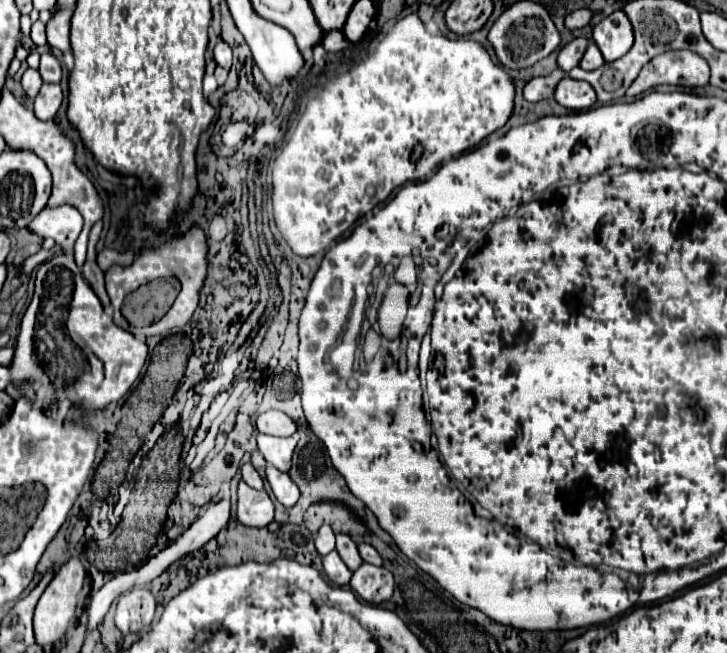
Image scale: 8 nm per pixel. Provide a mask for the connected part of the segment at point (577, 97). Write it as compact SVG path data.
M565 76L553 92L553 98L569 110L587 110L595 104L595 90L587 82L571 80Z

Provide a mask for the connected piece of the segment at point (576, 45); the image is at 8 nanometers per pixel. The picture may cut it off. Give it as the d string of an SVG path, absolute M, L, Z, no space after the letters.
M575 38L575 40L571 40L569 44L565 44L565 46L561 48L559 56L557 56L559 68L561 68L565 74L569 74L569 70L575 68L575 66L579 64L579 60L583 58L585 48L587 48L587 40L585 40L585 38Z

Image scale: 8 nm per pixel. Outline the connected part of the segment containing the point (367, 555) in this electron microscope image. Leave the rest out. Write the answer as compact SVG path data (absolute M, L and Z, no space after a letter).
M359 544L359 554L363 558L363 562L373 564L373 566L381 566L381 556L377 554L377 550L371 544Z

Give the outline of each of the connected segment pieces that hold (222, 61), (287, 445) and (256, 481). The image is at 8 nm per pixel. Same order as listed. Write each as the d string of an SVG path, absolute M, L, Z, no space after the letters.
M219 42L215 46L215 62L225 70L231 68L231 46L227 42Z
M257 434L257 442L259 442L259 452L263 454L269 466L275 466L281 472L289 472L291 456L297 444L295 438L275 438L267 434Z
M243 464L241 466L241 474L243 474L243 482L245 484L249 484L255 490L263 490L263 480L261 480L261 476L257 474L257 470L251 464Z

